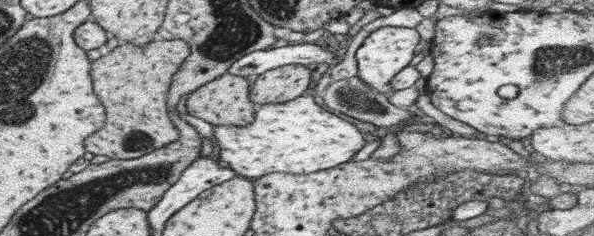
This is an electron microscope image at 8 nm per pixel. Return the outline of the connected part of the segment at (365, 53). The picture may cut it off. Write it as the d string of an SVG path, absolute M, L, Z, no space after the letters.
M386 25L370 32L354 54L357 63L356 76L370 89L374 89L374 91L378 91L378 93L382 93L387 97L390 96L395 92L388 84L390 79L410 63L414 51L418 49L418 41L420 41L420 38L416 30L408 27Z

